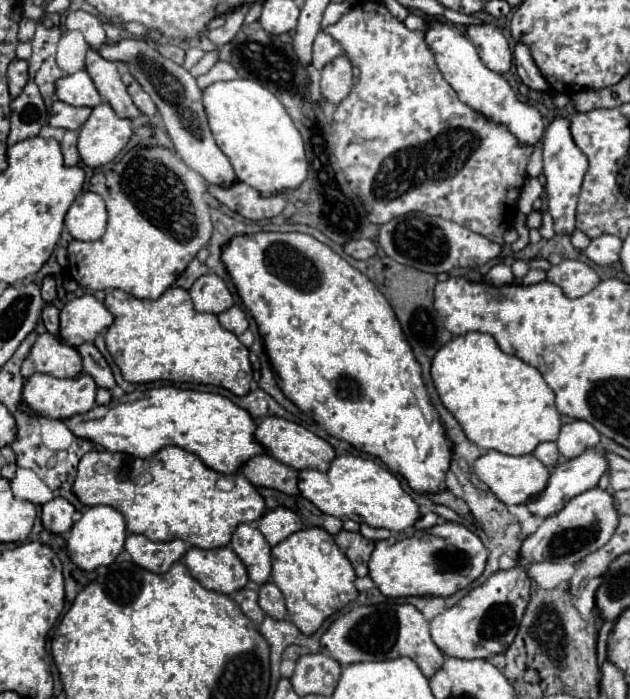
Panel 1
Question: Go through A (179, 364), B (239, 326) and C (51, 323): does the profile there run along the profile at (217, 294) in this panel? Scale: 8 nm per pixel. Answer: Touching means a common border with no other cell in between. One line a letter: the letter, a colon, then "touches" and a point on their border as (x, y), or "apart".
A: touches (197, 309)
B: touches (226, 309)
C: apart

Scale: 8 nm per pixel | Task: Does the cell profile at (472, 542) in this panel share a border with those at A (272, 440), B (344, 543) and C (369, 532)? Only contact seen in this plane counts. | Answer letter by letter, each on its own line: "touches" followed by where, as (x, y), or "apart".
A: apart
B: touches (370, 558)
C: touches (384, 539)

